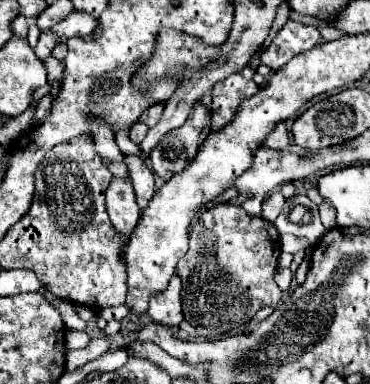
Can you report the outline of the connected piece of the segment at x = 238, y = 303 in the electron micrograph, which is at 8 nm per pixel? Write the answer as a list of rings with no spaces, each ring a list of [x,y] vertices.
[[[217,204],[203,212],[191,228],[189,250],[177,262],[183,282],[183,316],[205,340],[225,332],[225,322],[247,322],[263,306],[277,306],[283,292],[275,284],[277,258],[281,254],[279,232],[259,216],[249,216],[241,206]]]

